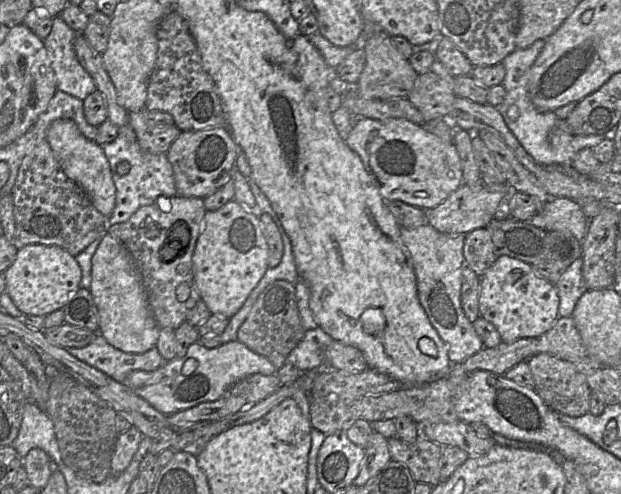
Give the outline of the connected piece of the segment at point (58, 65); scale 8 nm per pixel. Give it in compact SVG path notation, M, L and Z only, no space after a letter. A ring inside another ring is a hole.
M56 16L52 30L43 42L55 73L57 89L84 100L96 91L96 84L76 57L73 48L76 35L60 16Z

